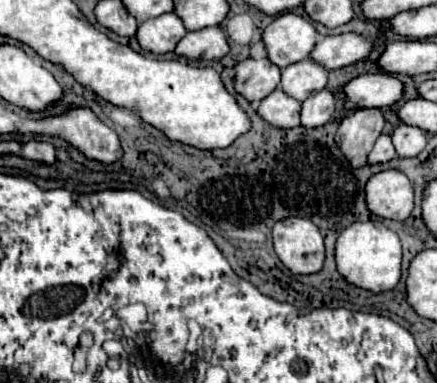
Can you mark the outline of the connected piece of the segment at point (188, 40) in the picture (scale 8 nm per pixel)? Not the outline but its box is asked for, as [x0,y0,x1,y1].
[176,27,230,59]

